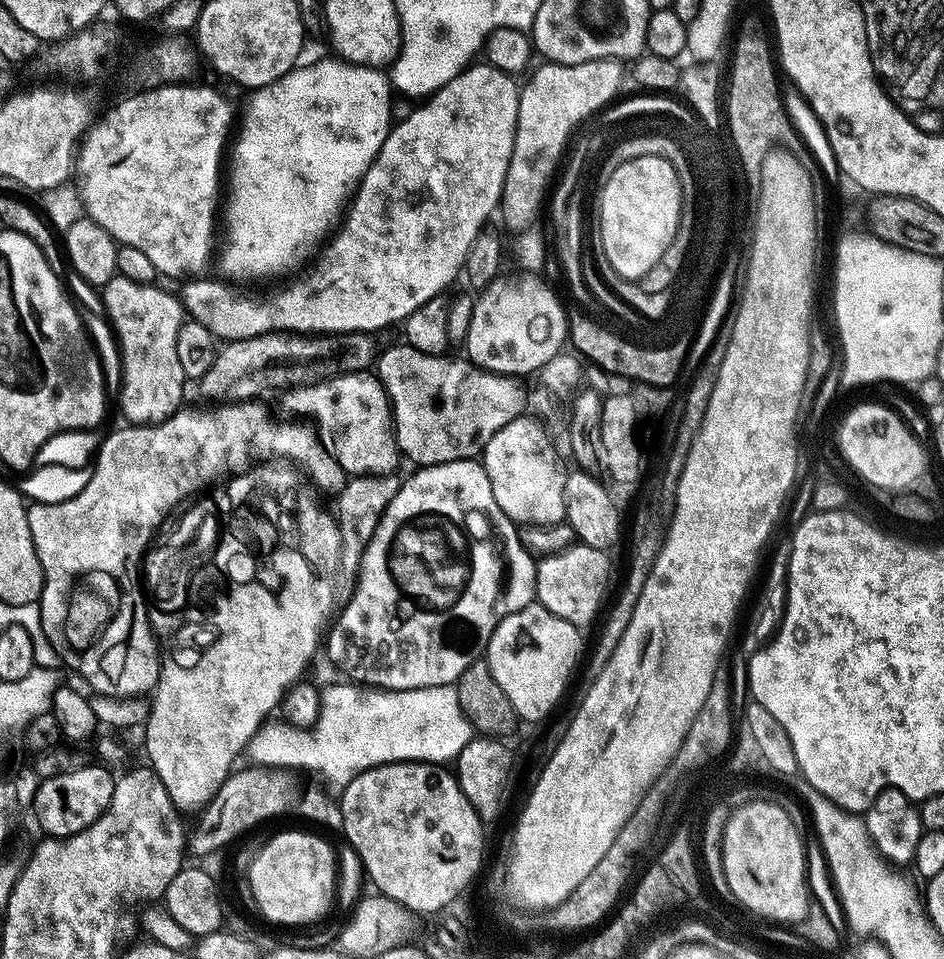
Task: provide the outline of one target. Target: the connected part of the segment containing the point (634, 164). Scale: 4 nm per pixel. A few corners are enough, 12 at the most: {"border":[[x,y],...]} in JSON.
{"border":[[663,155],[618,166],[599,191],[600,244],[639,282],[679,230]]}

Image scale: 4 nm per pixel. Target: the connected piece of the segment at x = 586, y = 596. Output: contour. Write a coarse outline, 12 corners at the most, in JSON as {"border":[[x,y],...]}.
{"border":[[577,542],[536,566],[536,600],[587,630],[605,607],[608,552]]}

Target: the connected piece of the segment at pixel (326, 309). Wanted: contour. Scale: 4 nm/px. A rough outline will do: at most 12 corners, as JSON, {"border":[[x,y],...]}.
{"border":[[486,62],[397,123],[316,273],[187,281],[217,341],[374,334],[461,275],[518,84]]}

